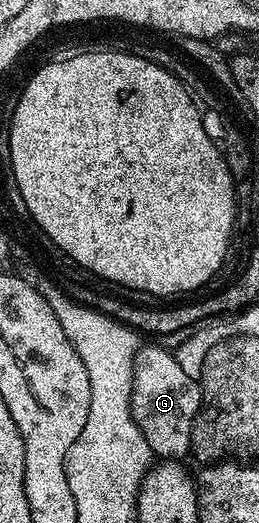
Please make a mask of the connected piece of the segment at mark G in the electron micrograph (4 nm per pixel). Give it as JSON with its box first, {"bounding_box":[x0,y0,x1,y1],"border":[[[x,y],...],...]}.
{"bounding_box":[132,344,202,459],"border":[[[141,344],[132,368],[132,417],[157,458],[180,459],[191,450],[194,423],[201,408],[202,390],[182,371],[175,352],[167,353],[160,345]]]}

